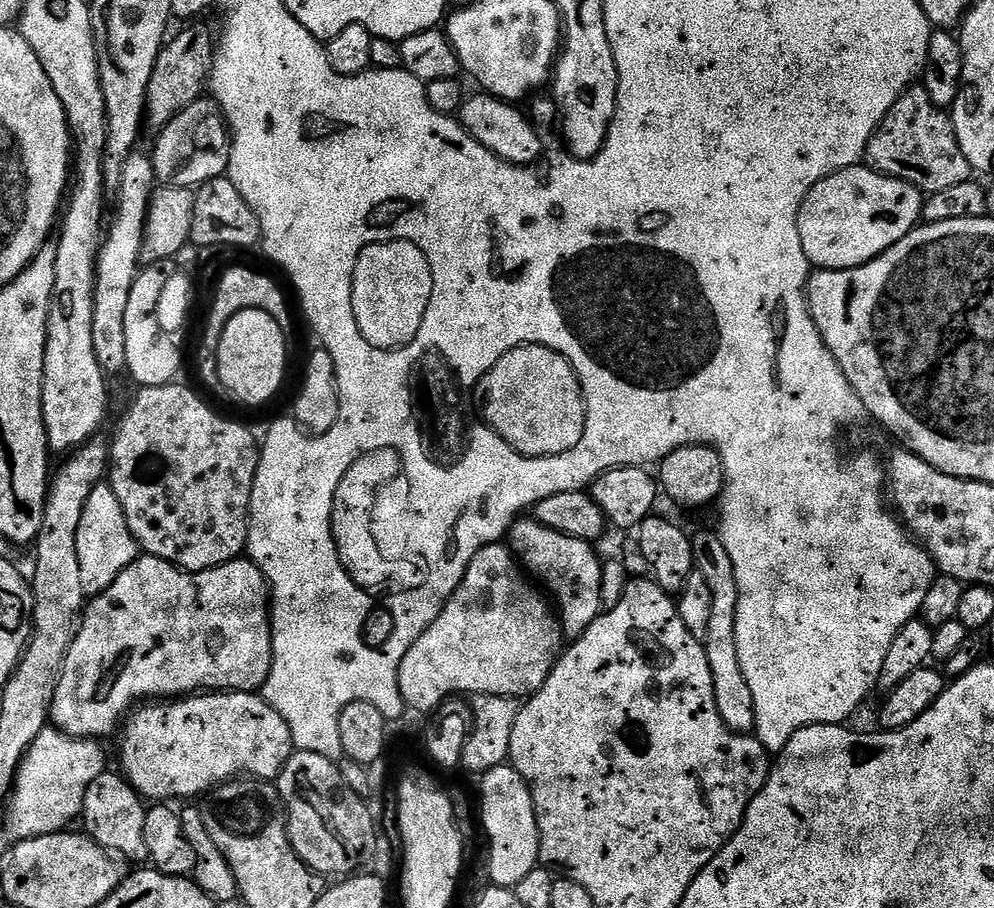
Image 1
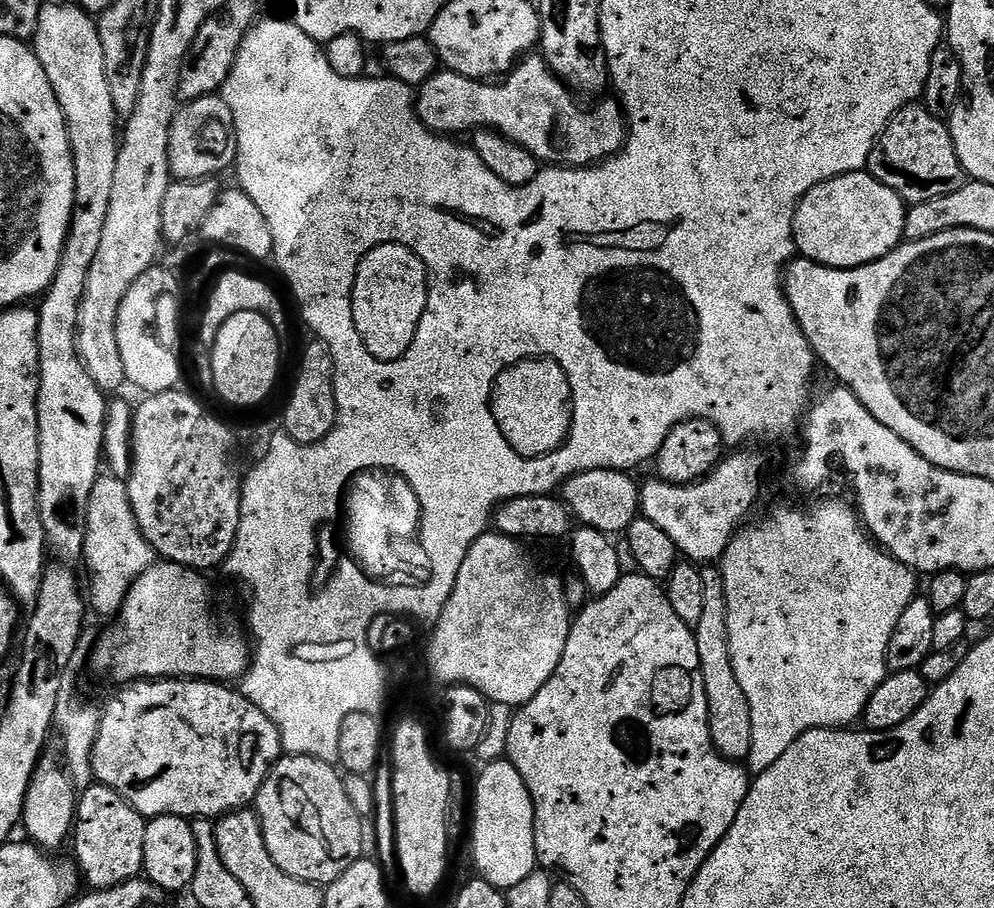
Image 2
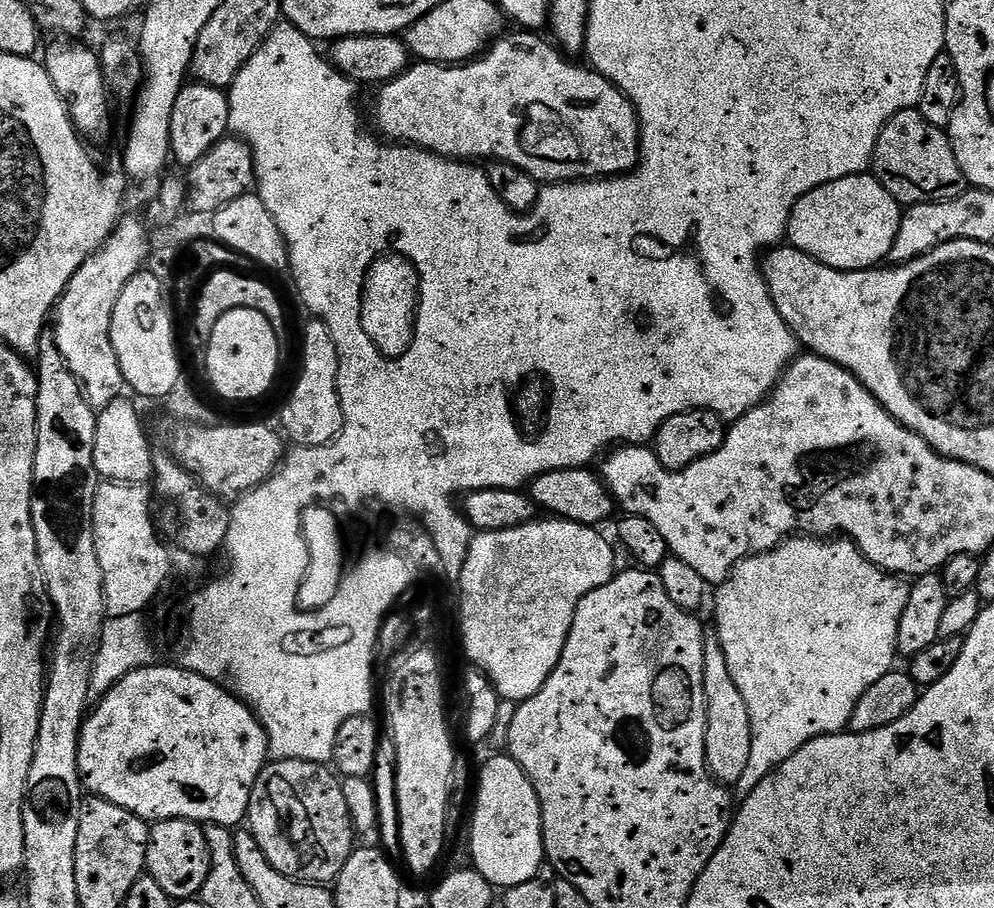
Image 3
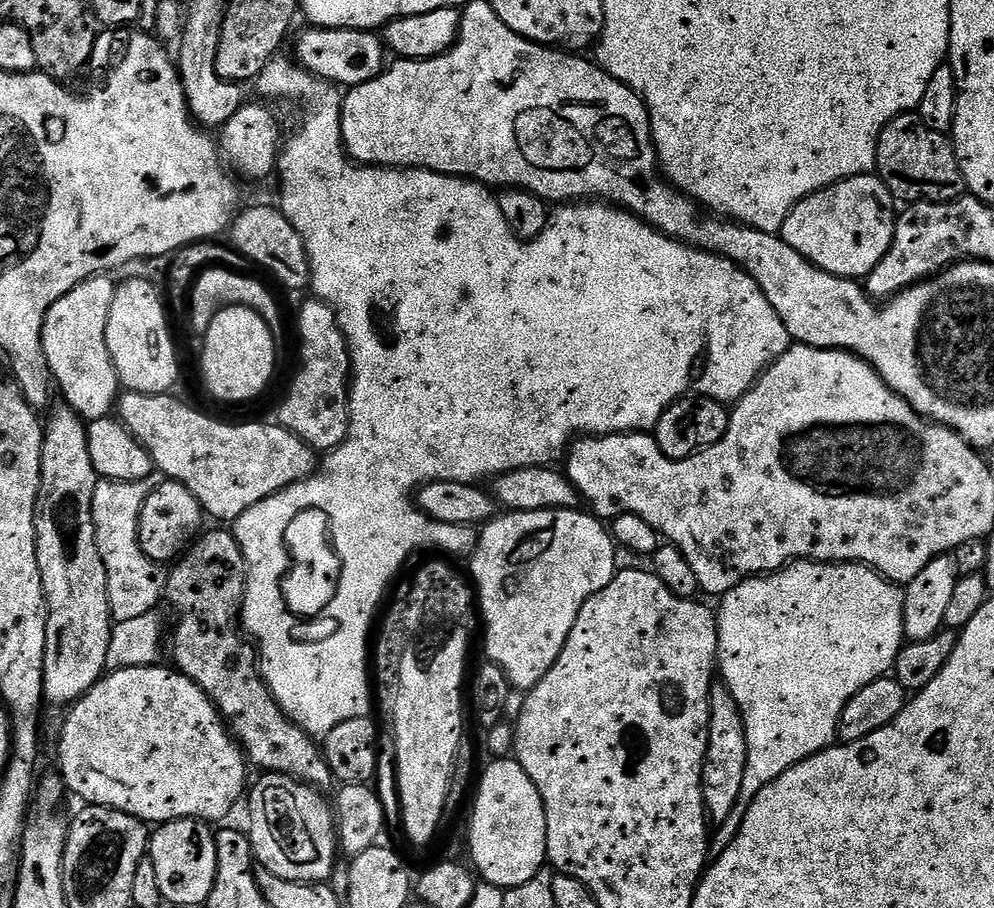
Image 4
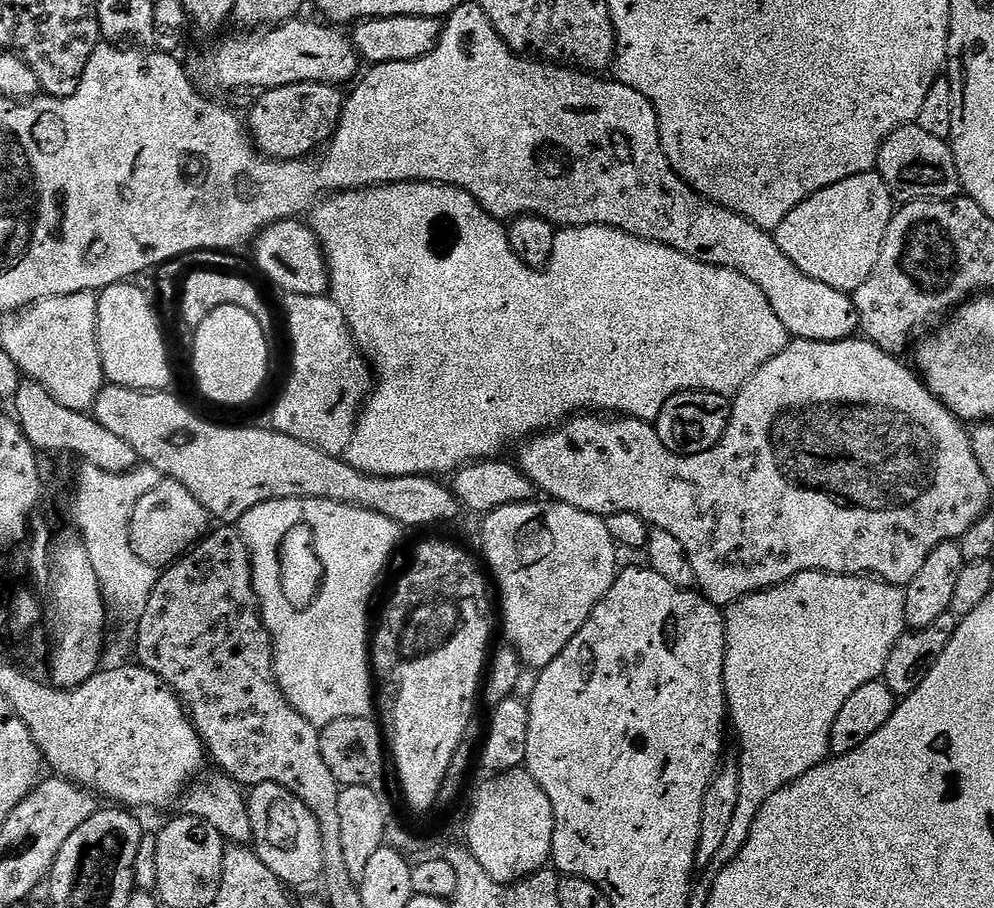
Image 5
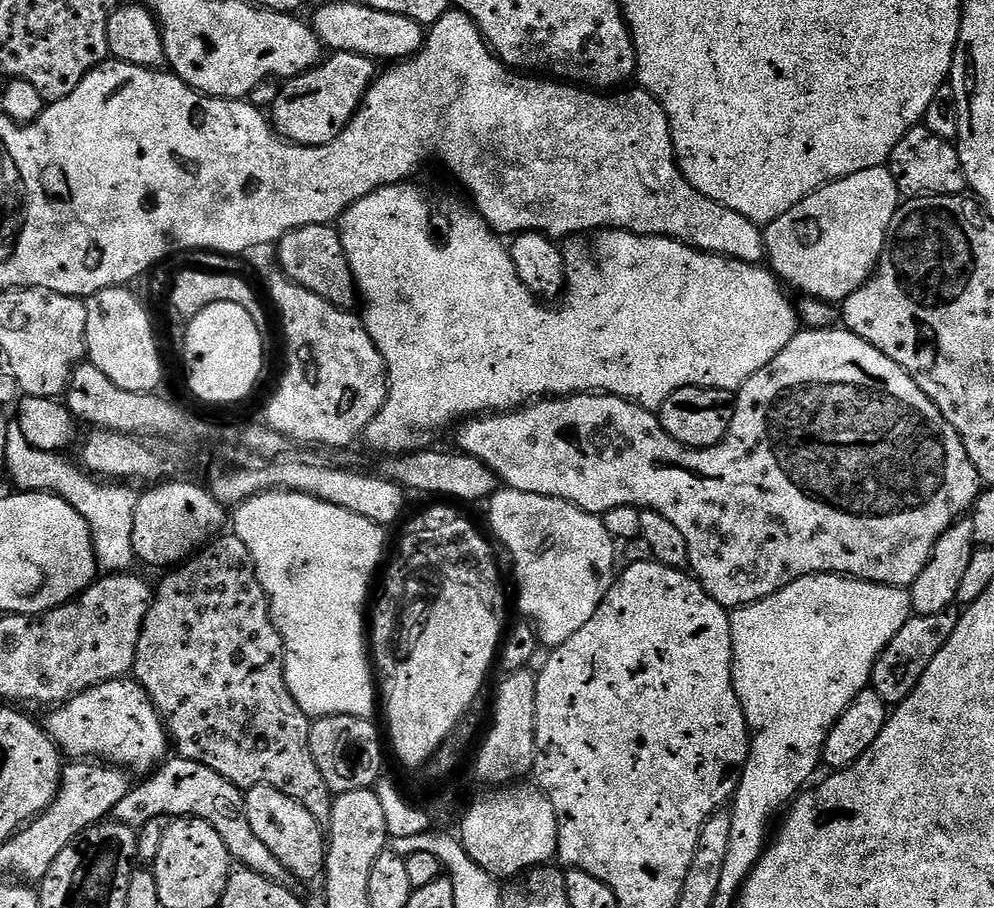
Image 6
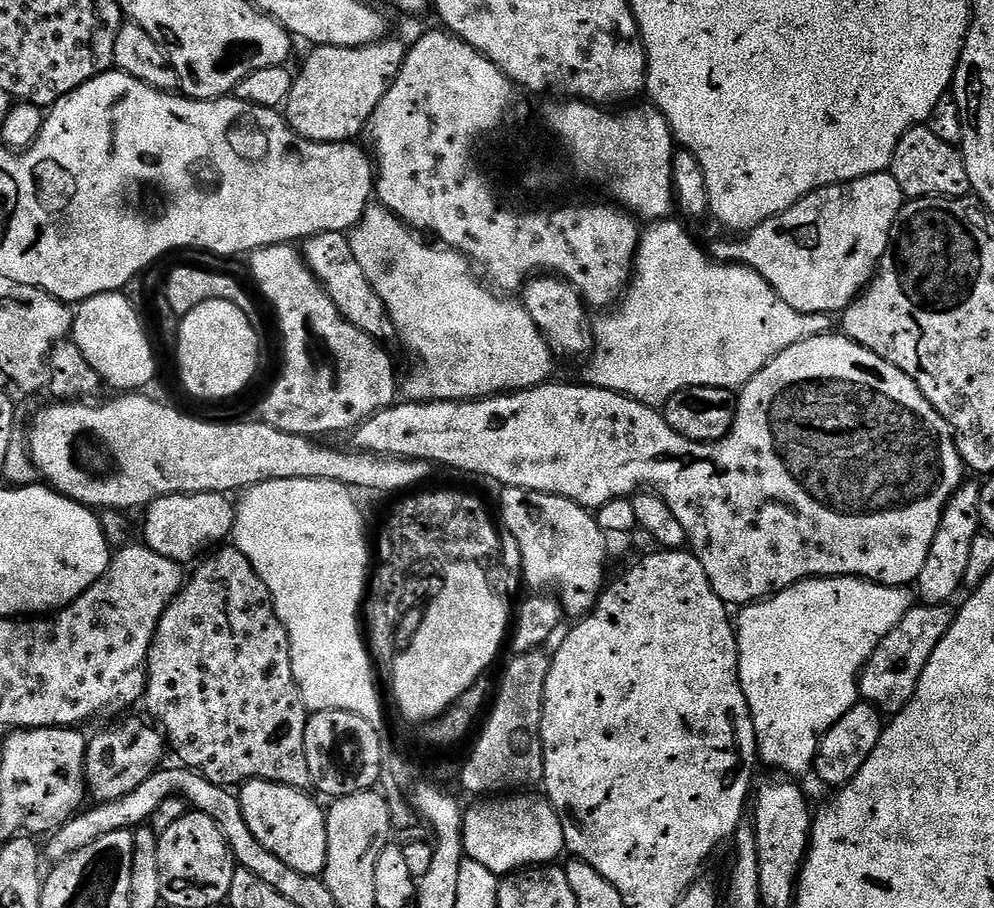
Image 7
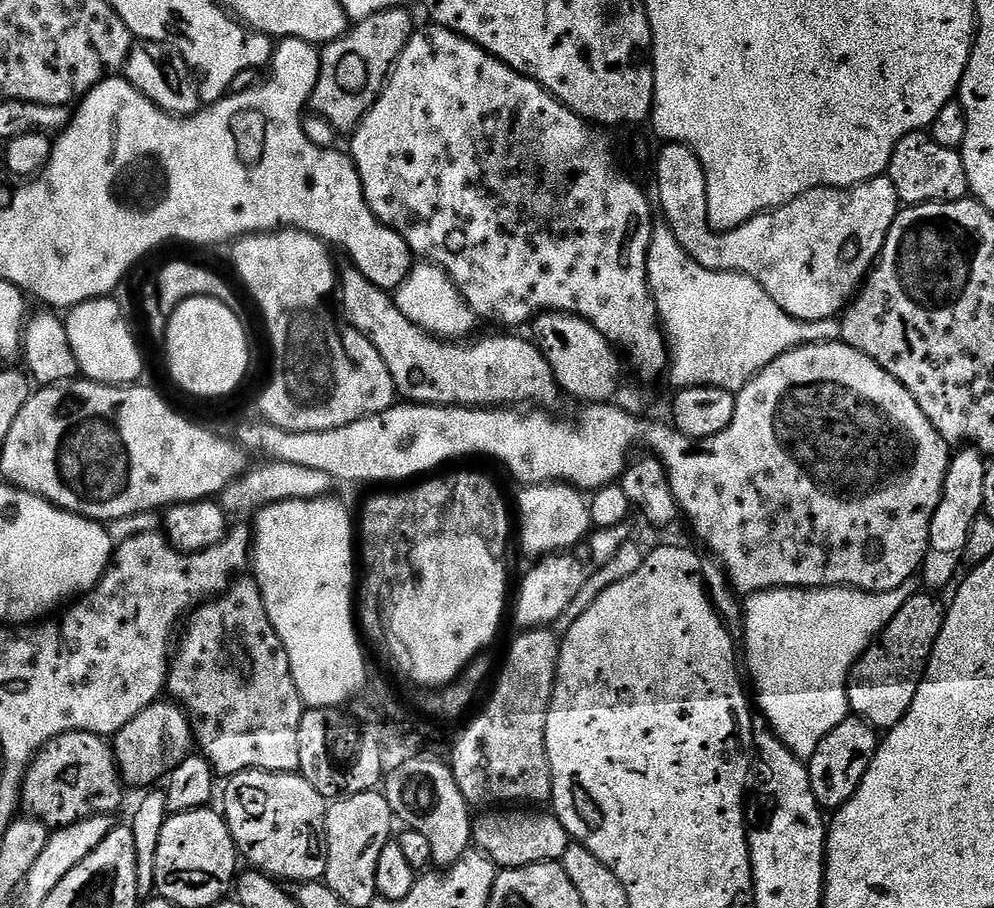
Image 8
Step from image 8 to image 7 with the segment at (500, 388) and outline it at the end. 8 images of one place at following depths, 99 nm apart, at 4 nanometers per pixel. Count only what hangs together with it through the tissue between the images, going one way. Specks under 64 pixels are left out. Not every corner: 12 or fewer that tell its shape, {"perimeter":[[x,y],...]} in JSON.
{"perimeter":[[345,233],[303,241],[302,255],[346,322],[396,336]]}

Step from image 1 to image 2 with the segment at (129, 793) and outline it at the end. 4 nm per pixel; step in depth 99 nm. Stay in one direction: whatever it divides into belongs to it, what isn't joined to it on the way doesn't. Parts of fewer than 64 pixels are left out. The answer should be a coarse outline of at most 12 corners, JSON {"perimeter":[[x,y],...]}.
{"perimeter":[[93,782],[76,801],[83,883],[113,888],[143,873],[146,820]]}

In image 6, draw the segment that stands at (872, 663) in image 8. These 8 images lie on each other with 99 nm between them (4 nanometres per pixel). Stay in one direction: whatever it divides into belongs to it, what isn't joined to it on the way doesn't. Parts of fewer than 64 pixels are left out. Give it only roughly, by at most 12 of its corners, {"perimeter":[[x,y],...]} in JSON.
{"perimeter":[[961,613],[913,615],[876,660],[890,706],[920,685]]}

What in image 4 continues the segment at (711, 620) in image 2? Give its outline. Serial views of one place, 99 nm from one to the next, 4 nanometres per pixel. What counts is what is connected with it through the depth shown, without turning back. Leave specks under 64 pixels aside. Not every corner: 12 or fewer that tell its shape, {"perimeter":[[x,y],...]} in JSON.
{"perimeter":[[723,682],[713,683],[704,807],[730,818],[746,775],[746,726]]}

